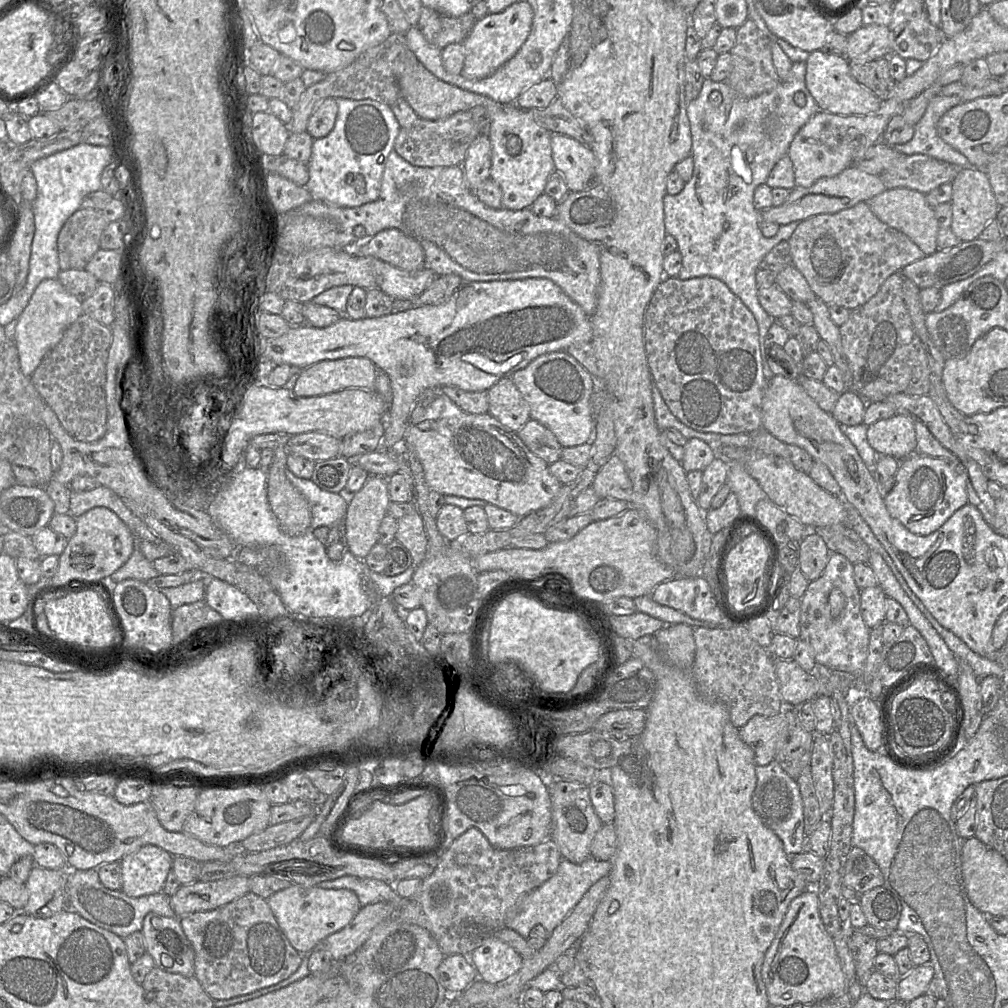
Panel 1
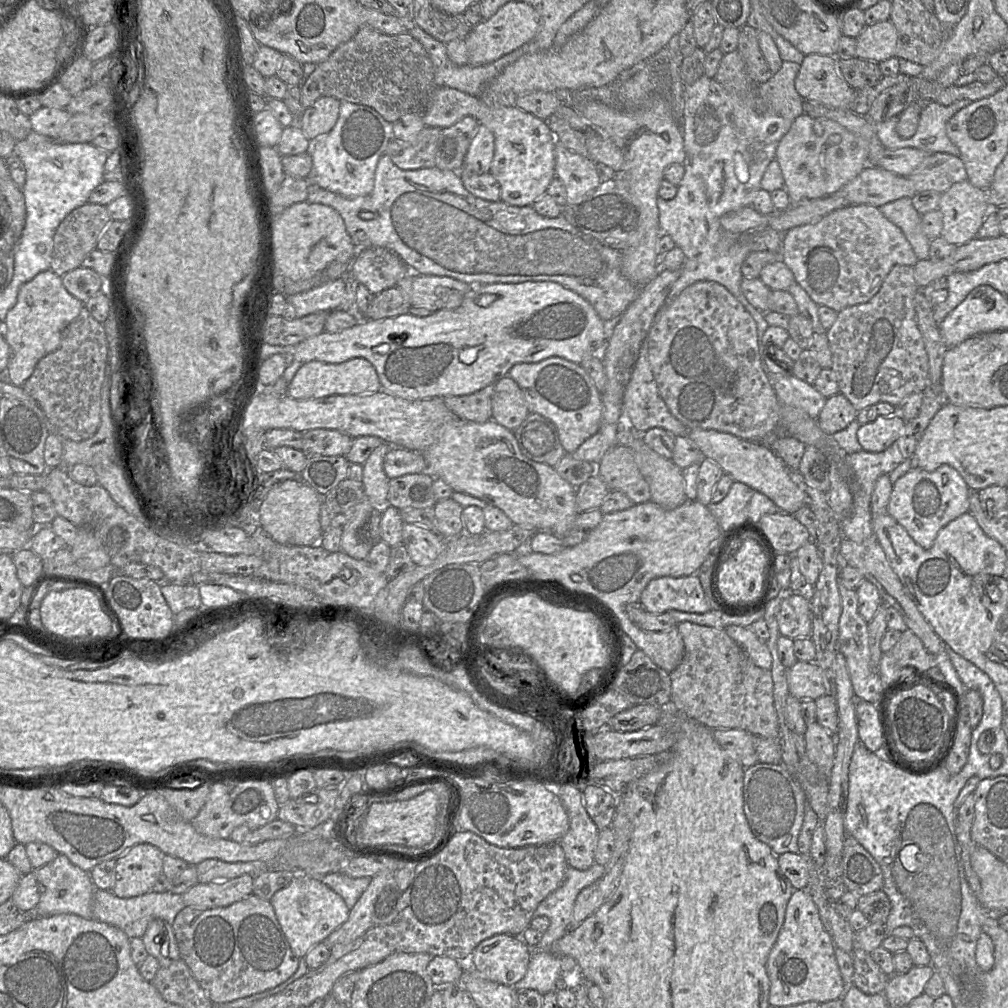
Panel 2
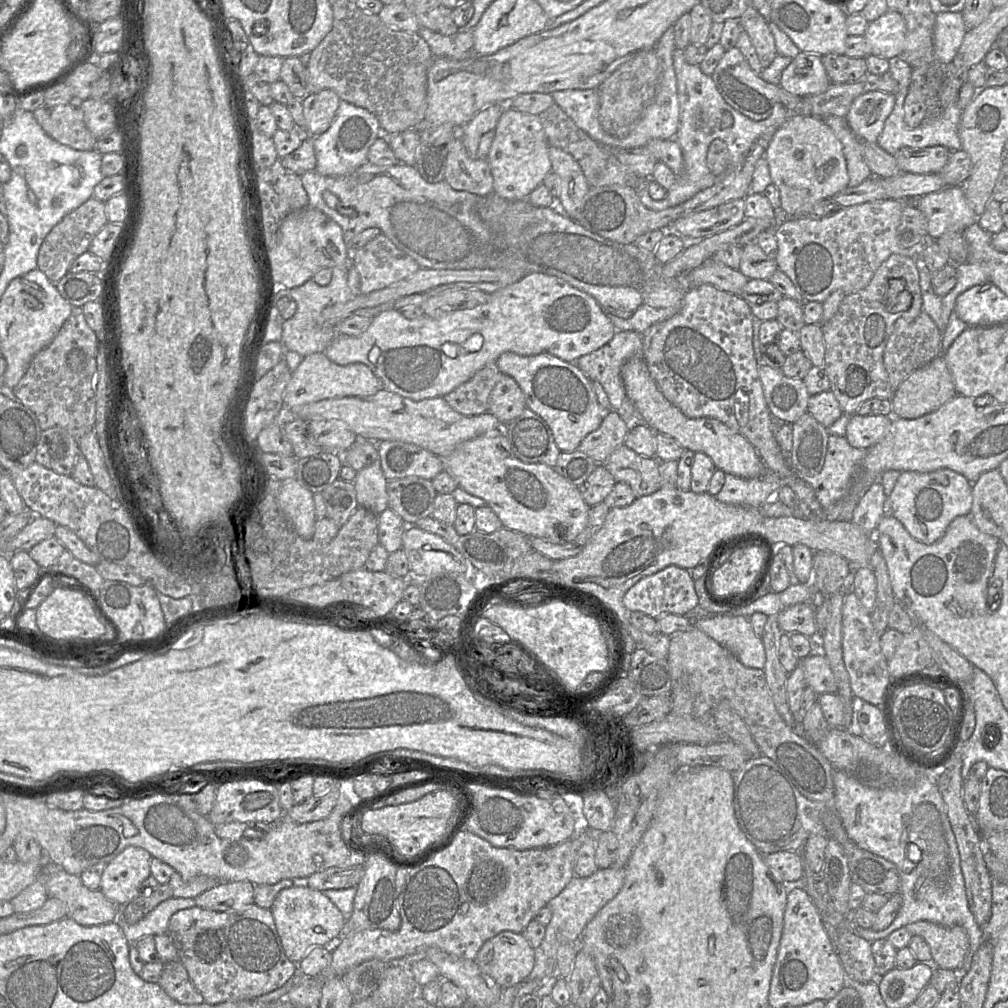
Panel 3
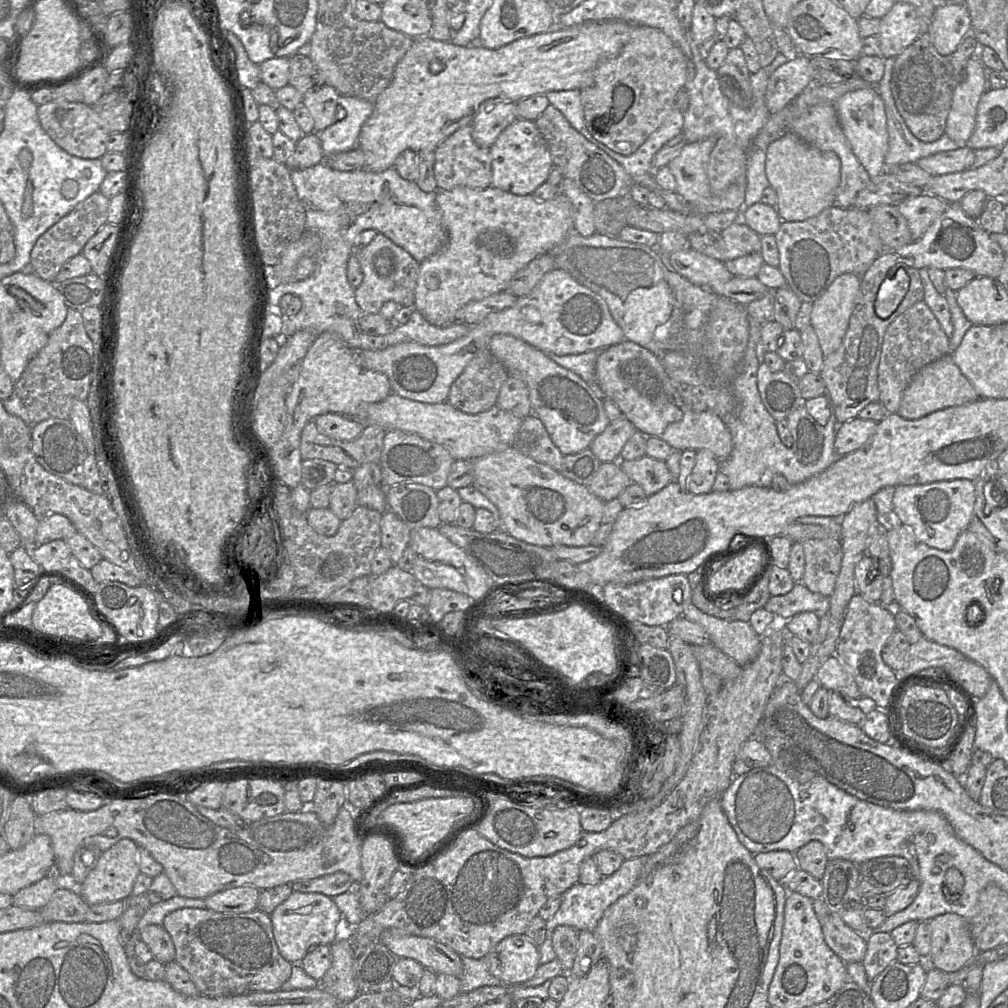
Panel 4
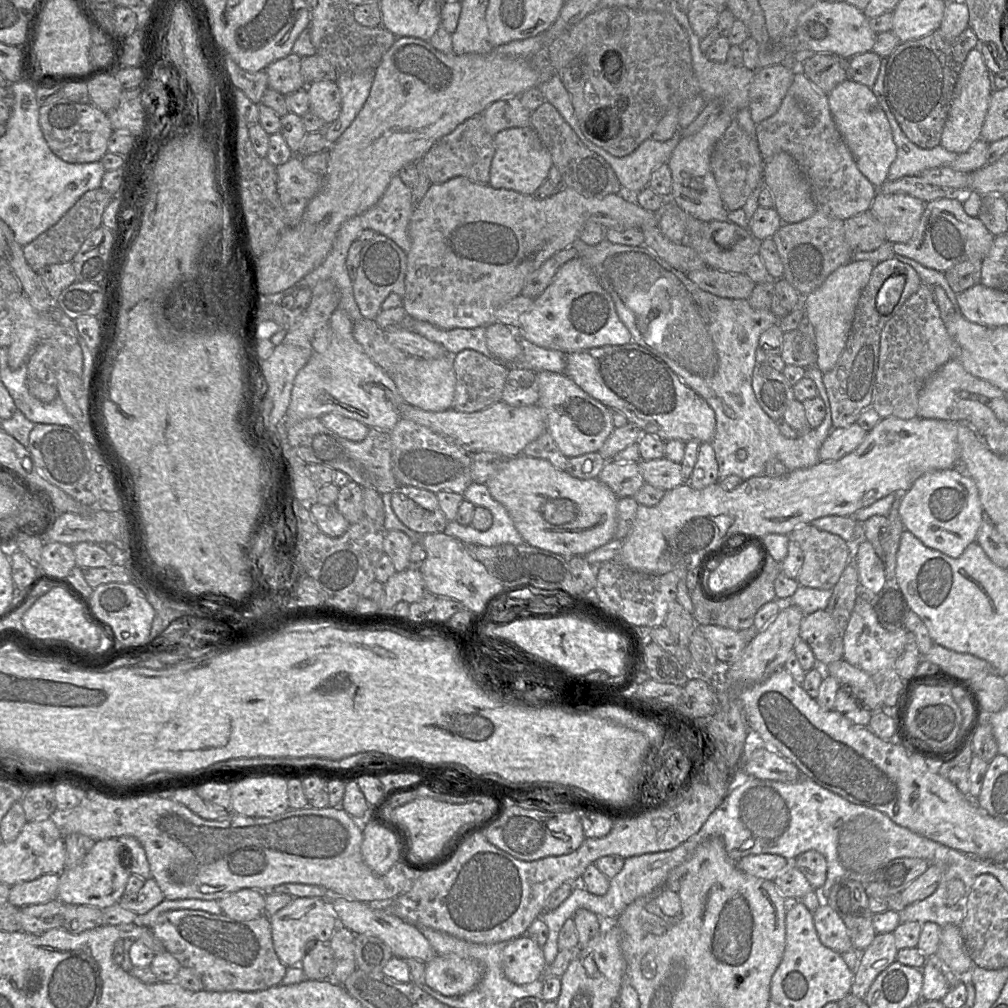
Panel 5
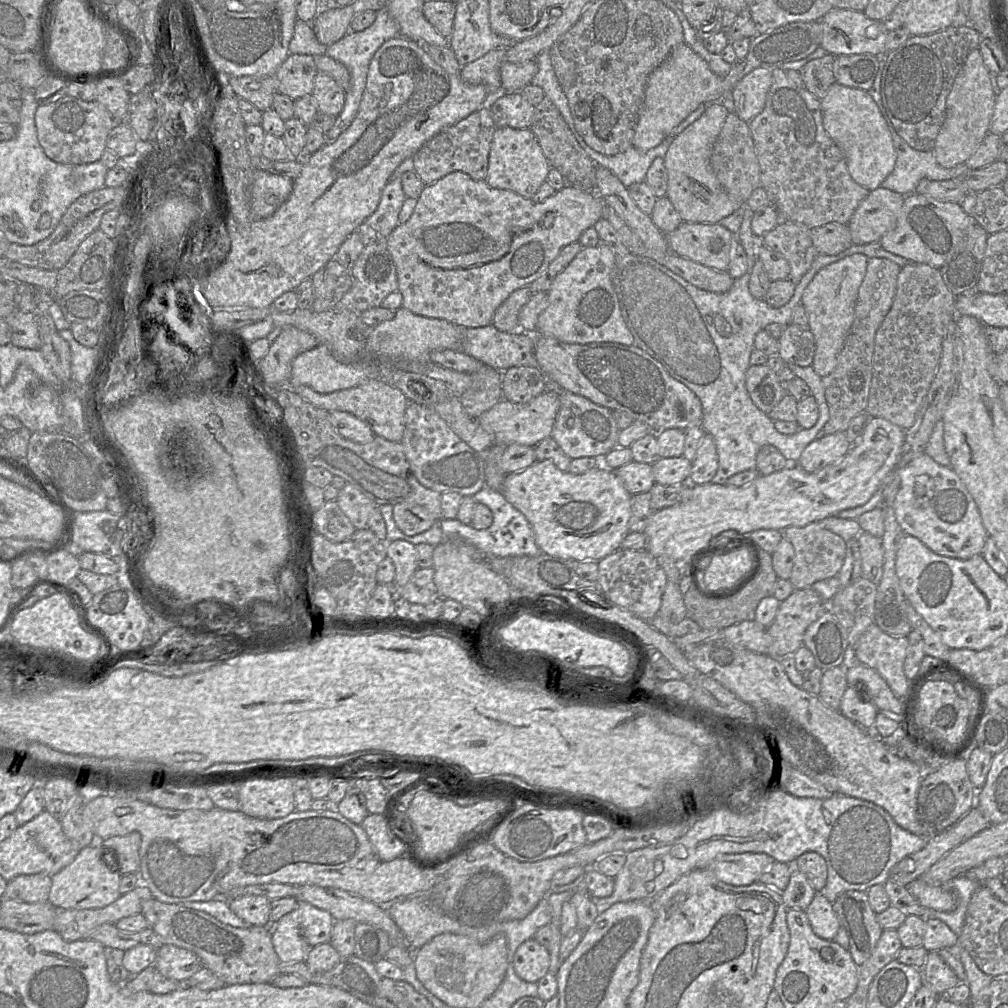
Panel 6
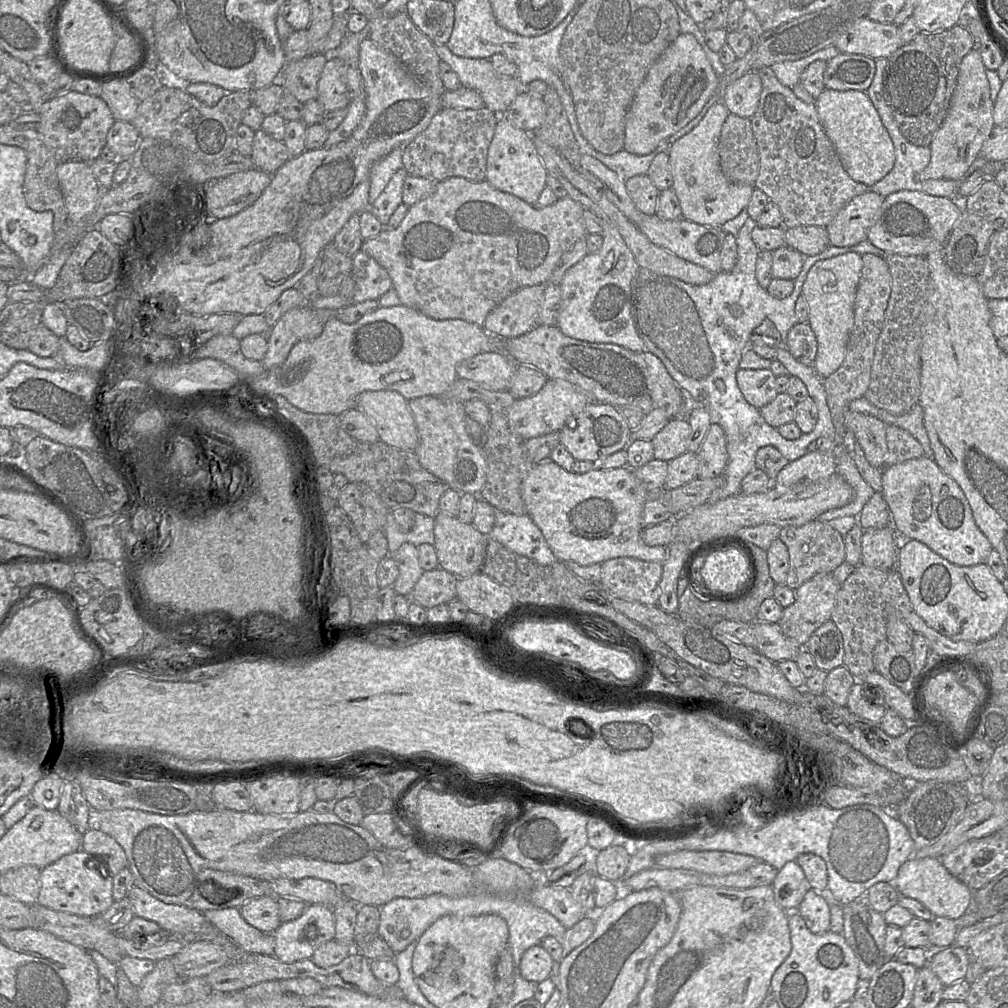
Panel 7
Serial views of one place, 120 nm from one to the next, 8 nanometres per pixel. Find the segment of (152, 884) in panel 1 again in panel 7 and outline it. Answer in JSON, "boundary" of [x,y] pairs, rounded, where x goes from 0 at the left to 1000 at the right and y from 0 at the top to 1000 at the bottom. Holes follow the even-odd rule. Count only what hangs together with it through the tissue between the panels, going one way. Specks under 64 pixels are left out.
{"boundary":[[[79,842],[41,862],[40,884],[36,896],[55,904],[94,910],[112,897],[111,882],[112,872],[107,869],[100,851],[91,850]],[[88,853],[93,854],[92,858],[98,860],[99,865],[86,859],[85,855]]]}

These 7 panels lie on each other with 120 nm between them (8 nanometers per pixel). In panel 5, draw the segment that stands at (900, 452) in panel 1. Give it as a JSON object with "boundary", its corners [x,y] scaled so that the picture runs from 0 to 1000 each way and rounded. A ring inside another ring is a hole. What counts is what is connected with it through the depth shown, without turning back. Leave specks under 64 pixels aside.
{"boundary":[[[850,420],[837,425],[825,426],[813,445],[815,458],[829,457],[848,446],[857,437],[860,429]]]}

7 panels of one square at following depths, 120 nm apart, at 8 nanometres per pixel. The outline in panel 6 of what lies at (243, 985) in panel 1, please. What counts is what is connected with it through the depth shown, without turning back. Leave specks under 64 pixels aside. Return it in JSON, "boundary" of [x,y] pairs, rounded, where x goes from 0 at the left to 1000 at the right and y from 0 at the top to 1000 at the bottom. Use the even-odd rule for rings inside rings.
{"boundary":[[[150,891],[142,897],[140,907],[147,914],[148,920],[160,930],[162,937],[171,937],[191,944],[196,948],[201,959],[209,962],[224,977],[269,975],[278,966],[278,952],[269,934],[268,920],[230,920],[218,915],[203,905],[177,897],[162,896],[154,891]]]}

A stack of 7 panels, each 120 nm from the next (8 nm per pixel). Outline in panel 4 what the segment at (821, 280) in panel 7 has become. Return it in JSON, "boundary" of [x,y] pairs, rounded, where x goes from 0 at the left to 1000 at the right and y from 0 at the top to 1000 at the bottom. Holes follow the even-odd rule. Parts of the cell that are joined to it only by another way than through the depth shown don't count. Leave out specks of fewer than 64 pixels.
{"boundary":[[[846,271],[835,272],[828,276],[817,292],[806,301],[807,306],[805,309],[804,322],[811,331],[817,353],[828,349],[836,338],[853,281],[854,274]]]}

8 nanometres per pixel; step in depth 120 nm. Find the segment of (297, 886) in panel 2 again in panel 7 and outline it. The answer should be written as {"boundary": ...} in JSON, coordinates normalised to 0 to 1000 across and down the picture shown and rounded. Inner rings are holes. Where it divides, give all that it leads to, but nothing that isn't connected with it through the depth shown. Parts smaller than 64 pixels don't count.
{"boundary":[[[305,898],[300,908],[280,915],[272,927],[272,947],[282,955],[309,951],[319,937],[332,932],[330,901]]]}

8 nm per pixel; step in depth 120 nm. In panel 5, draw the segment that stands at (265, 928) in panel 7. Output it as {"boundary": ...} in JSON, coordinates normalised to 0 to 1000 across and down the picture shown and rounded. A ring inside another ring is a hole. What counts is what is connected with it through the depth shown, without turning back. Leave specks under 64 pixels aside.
{"boundary":[[[239,882],[216,894],[220,906],[233,913],[250,913],[262,908],[263,886]]]}

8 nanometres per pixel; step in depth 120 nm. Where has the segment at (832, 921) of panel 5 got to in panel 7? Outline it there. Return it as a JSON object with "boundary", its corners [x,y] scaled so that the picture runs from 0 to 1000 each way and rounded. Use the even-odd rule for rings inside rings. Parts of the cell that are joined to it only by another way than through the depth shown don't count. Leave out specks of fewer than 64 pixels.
{"boundary":[[[804,881],[791,905],[797,910],[801,921],[808,927],[814,927],[823,922],[823,898],[813,885]]]}

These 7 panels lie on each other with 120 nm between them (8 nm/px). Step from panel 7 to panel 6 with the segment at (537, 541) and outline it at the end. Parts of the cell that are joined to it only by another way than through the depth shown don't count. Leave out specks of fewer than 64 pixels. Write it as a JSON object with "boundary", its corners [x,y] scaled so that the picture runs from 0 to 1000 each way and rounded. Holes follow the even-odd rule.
{"boundary":[[[481,481],[468,493],[472,499],[480,500],[487,506],[488,521],[481,526],[472,526],[467,521],[458,520],[453,515],[438,515],[436,520],[440,529],[440,536],[459,536],[470,542],[481,554],[530,552],[539,549],[531,539],[527,521],[522,513],[501,495],[497,487]]]}

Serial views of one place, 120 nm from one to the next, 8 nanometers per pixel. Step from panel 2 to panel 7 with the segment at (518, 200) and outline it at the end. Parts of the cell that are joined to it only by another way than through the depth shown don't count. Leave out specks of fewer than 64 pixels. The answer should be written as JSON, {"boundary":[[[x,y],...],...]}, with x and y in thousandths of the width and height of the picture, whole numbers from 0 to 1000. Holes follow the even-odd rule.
{"boundary":[[[495,114],[484,148],[482,180],[492,188],[513,194],[524,202],[530,202],[542,186],[543,174],[544,171],[533,153],[529,135]]]}

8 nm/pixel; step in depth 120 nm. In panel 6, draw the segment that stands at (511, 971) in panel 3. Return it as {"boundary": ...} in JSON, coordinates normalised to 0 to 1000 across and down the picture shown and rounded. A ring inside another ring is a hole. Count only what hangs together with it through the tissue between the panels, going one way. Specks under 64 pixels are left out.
{"boundary":[[[531,932],[520,934],[509,950],[511,965],[522,974],[532,974],[545,964],[546,946],[543,940]]]}

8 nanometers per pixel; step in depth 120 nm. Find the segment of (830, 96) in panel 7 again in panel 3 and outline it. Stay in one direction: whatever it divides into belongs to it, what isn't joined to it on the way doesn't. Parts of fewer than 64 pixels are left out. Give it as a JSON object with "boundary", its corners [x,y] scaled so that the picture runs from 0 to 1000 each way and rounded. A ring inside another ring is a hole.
{"boundary":[[[863,90],[849,96],[838,119],[855,141],[869,142],[888,104],[888,93]]]}

